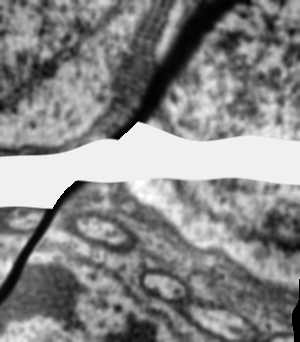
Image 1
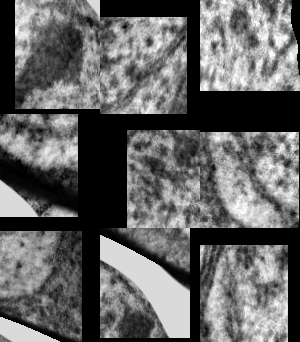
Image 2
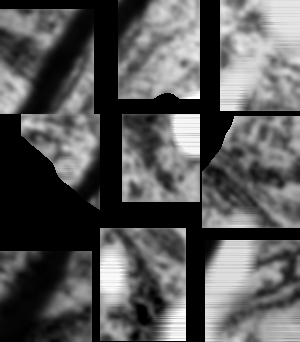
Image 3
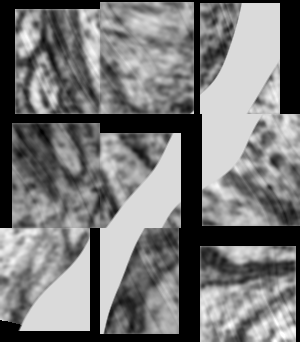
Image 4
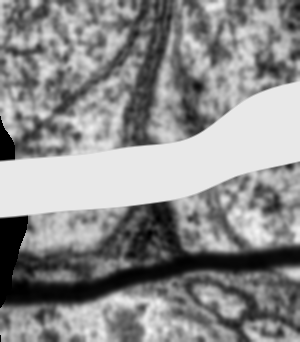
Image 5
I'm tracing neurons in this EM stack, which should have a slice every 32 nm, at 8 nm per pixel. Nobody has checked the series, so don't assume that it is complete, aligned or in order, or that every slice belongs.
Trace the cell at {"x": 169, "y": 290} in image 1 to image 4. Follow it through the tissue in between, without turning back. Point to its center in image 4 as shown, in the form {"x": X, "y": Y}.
{"x": 63, "y": 146}

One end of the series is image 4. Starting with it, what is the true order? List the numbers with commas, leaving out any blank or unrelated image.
4, 5, 3, 2, 1

